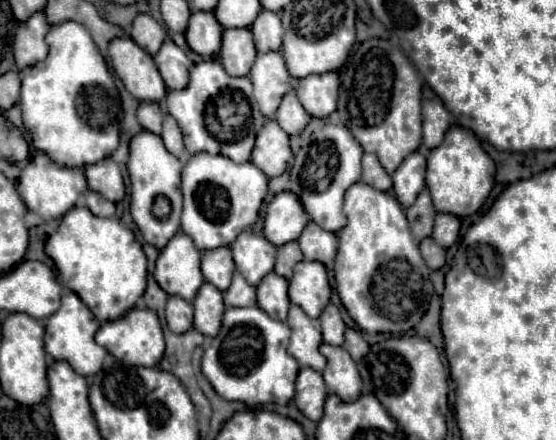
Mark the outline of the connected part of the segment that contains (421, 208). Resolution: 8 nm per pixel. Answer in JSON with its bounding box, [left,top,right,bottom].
[407,189,435,239]

